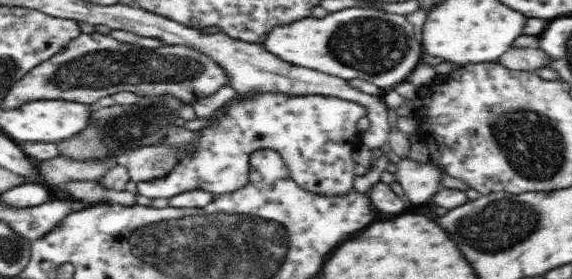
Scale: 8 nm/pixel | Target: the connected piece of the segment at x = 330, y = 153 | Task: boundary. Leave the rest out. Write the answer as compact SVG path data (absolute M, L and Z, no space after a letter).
M261 94L256 100L237 102L232 100L228 103L229 113L219 119L215 125L203 129L203 137L199 139L197 152L191 152L189 156L183 156L180 162L168 175L151 182L137 182L137 195L159 199L169 199L174 195L204 189L215 196L237 191L247 185L251 175L249 155L259 149L271 149L281 153L289 172L293 175L293 181L299 187L305 188L313 193L323 195L343 195L353 187L353 174L355 161L351 153L362 144L362 134L357 130L357 122L361 117L366 117L367 109L360 103L341 99L337 96L306 95L287 96L285 94Z

